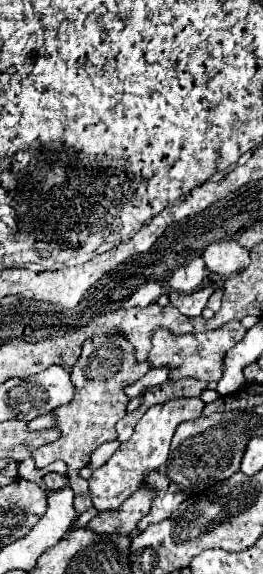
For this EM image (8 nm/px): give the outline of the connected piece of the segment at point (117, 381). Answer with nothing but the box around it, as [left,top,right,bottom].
[34,334,152,514]

